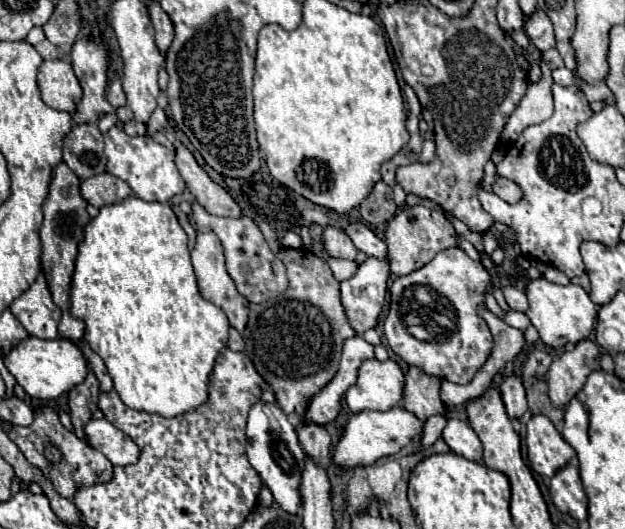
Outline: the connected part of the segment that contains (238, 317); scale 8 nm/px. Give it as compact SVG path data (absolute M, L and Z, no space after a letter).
M197 230L197 242L195 242L195 248L191 252L191 262L193 262L193 268L195 268L195 274L197 274L203 298L207 298L215 306L219 306L227 314L229 324L233 328L237 328L239 332L243 332L245 324L247 324L247 314L249 314L247 306L249 306L249 302L237 292L233 280L229 278L229 272L225 268L223 246L221 246L221 242L217 240L217 236L213 232L201 232L201 230Z

